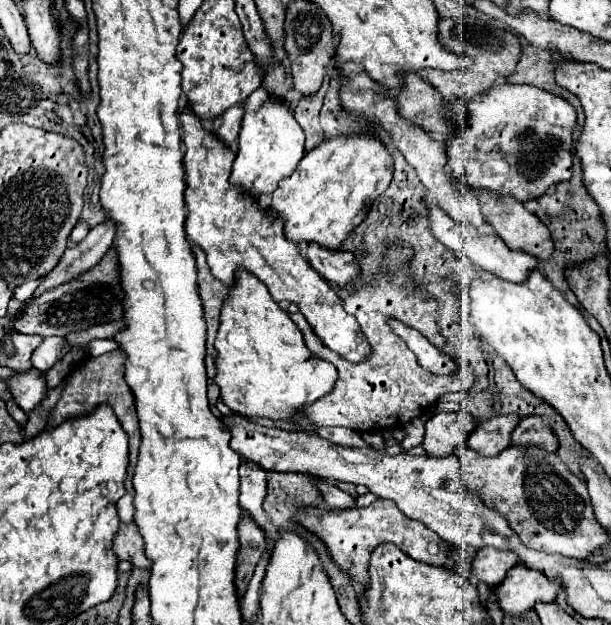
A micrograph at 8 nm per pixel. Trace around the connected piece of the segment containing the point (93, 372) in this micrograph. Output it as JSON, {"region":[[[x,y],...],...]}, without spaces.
{"region":[[[120,349],[104,353],[100,357],[84,357],[78,365],[74,365],[74,369],[70,371],[70,375],[66,377],[66,389],[62,391],[62,397],[60,397],[58,405],[54,407],[54,411],[48,417],[48,427],[58,427],[66,419],[88,415],[94,409],[98,409],[98,405],[110,405],[112,411],[114,411],[114,415],[118,417],[120,425],[124,427],[124,431],[130,437],[130,467],[128,467],[126,491],[132,495],[134,493],[132,477],[134,477],[134,469],[136,469],[138,453],[140,453],[138,451],[140,449],[140,427],[138,427],[134,393],[132,393],[130,385],[124,379],[124,365],[126,365],[126,355]]]}

